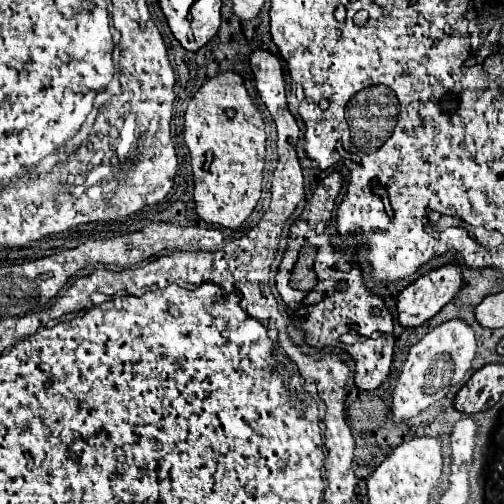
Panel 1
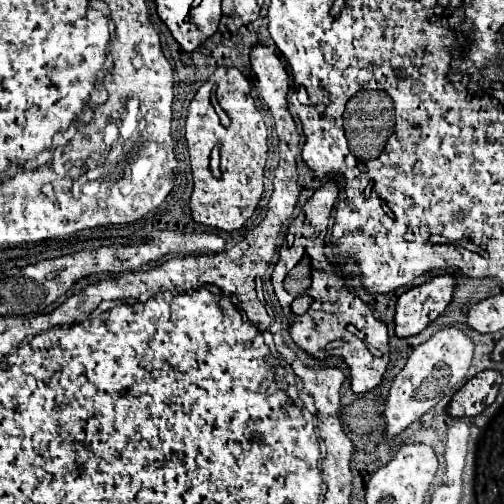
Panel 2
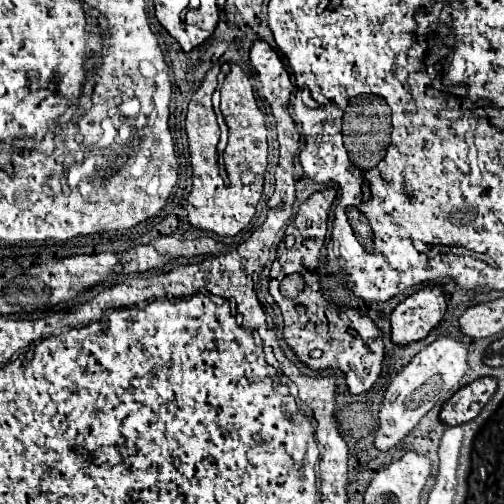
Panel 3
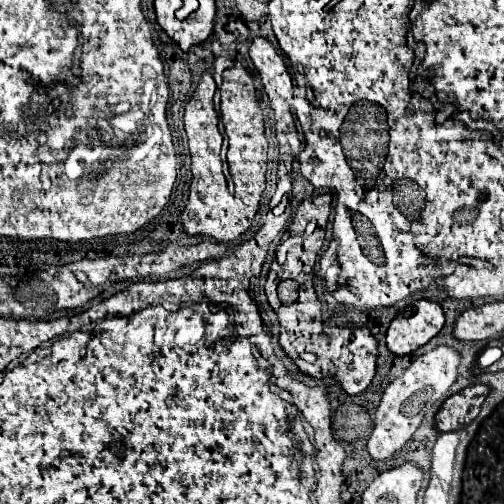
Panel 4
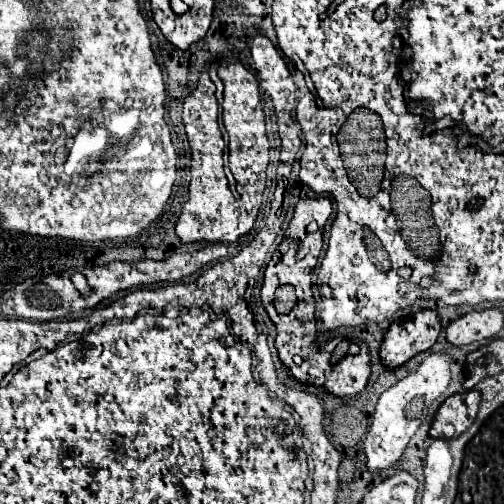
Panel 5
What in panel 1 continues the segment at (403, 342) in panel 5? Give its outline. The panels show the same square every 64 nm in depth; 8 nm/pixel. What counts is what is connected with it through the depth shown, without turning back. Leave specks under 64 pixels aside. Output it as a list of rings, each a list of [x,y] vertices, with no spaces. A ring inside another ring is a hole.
[[[458,264],[432,270],[404,288],[398,296],[398,322],[402,328],[418,328],[434,318],[462,288]]]

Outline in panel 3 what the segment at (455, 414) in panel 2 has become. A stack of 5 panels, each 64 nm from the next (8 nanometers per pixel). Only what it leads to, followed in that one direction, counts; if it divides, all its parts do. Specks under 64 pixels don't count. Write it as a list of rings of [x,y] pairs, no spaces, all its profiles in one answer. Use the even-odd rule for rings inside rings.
[[[480,378],[460,388],[440,410],[440,422],[446,426],[460,426],[480,414],[484,404],[496,392],[494,378]]]

